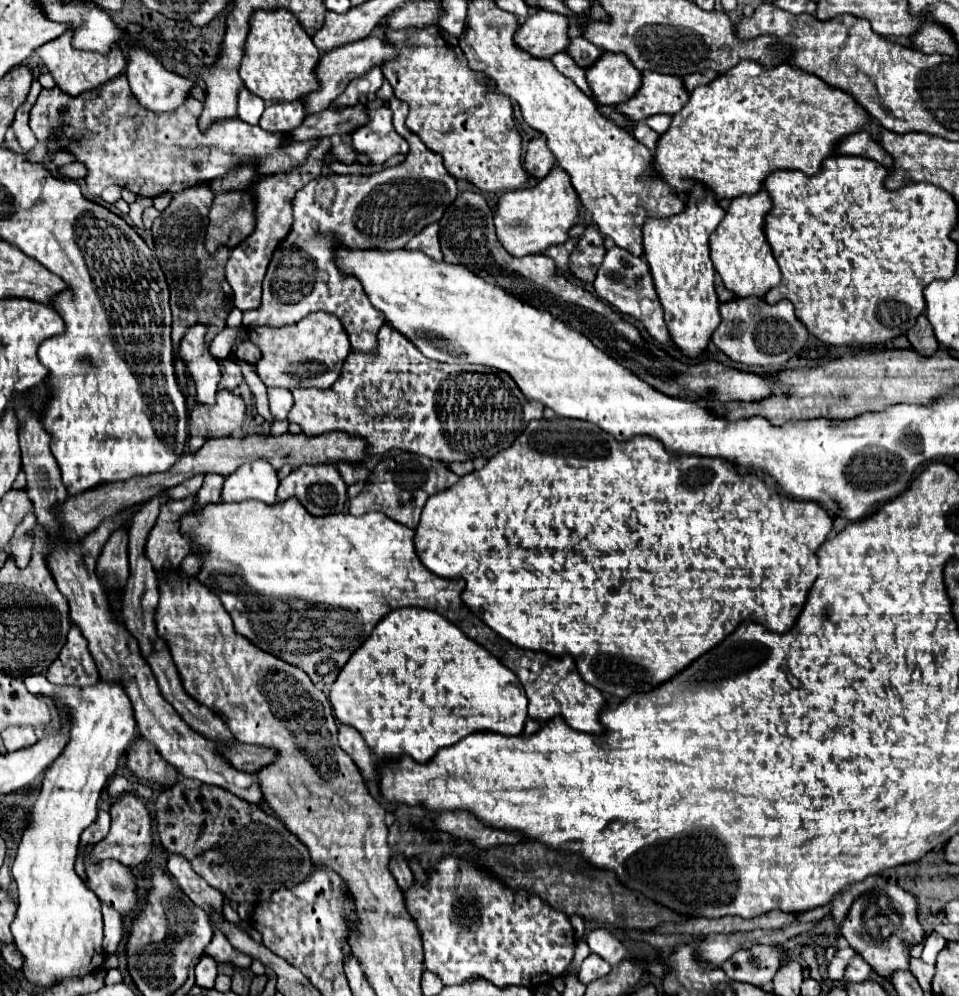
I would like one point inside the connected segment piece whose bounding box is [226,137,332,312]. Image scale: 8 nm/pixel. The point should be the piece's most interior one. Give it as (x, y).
(247, 265)

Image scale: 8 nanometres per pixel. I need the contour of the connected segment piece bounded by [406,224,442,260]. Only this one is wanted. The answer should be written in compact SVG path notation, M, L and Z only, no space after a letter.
M438 224L426 226L422 232L418 232L406 244L406 250L422 250L432 260L442 260L442 252L440 252L440 244L438 244L438 230L440 230Z

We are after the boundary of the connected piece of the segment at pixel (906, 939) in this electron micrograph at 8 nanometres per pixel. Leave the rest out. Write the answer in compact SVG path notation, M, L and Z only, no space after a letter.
M886 884L878 892L870 890L858 896L842 922L840 932L850 946L882 976L890 976L890 970L908 970L910 948L922 942L924 936L924 928L918 922L916 898L896 884Z

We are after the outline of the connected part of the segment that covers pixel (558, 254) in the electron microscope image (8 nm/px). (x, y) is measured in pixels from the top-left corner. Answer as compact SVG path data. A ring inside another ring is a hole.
M570 238L570 240L564 242L564 244L558 244L558 246L550 246L550 248L546 248L544 254L546 254L546 256L552 256L554 262L556 262L556 266L558 266L560 270L568 272L568 270L570 270L570 268L568 268L568 264L570 264L570 254L574 252L576 244L578 244L578 238Z

